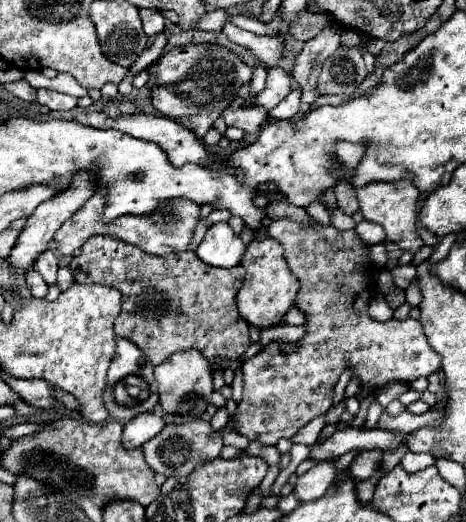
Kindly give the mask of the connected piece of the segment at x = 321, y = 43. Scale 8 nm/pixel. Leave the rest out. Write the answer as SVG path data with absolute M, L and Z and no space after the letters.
M338 25L325 28L318 36L308 40L304 44L302 52L296 56L294 68L292 68L292 78L298 82L298 86L302 90L302 102L306 102L306 104L316 102L316 98L318 98L316 82L318 82L320 68L322 68L324 60L340 46L342 31L343 29Z

